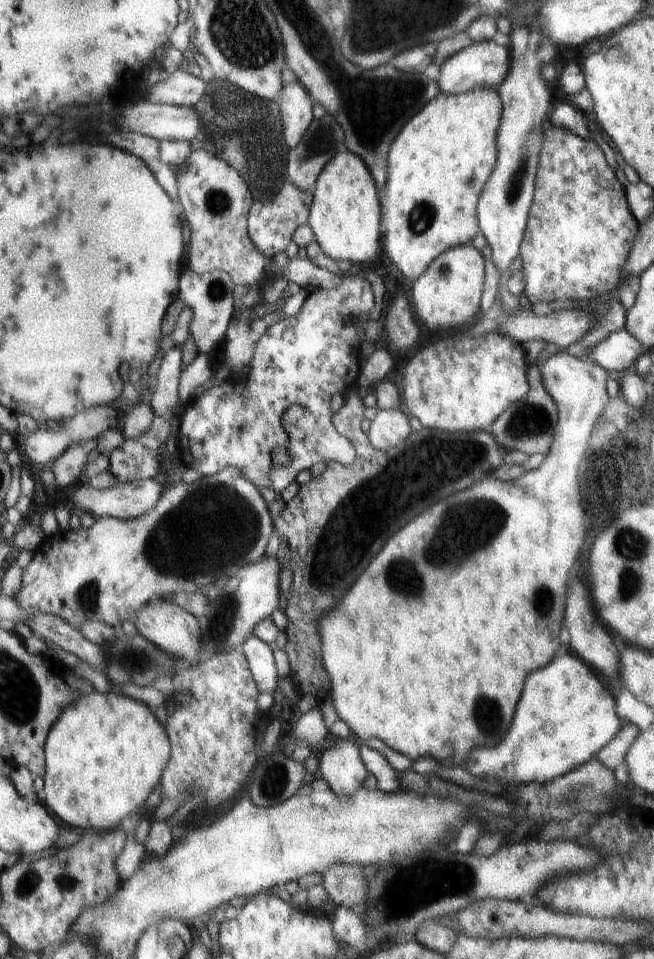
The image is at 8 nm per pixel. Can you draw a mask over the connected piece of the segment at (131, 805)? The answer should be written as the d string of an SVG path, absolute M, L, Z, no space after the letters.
M90 692L90 696L83 696L76 704L68 705L60 715L60 718L52 725L49 730L48 738L44 745L45 754L45 773L41 780L45 792L45 798L42 802L54 816L58 816L66 825L78 826L80 828L98 828L98 830L110 830L120 824L120 820L128 814L135 812L138 815L138 810L146 804L150 792L156 788L156 784L161 782L161 774L171 755L171 746L165 728L160 725L156 715L148 710L148 706L142 702L136 702L135 699L128 696L120 696L120 694L100 694L100 692Z

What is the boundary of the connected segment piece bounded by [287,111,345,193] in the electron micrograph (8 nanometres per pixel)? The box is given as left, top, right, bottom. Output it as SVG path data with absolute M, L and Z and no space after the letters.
M328 111L320 119L313 119L310 126L306 129L305 135L302 137L301 143L293 149L289 149L287 162L287 175L291 183L313 192L316 188L316 179L325 164L338 152L345 148L345 132L343 128L336 122L334 116Z

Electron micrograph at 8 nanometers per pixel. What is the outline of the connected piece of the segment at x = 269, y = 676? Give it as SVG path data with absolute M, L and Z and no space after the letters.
M252 634L239 649L246 657L259 692L274 692L280 676L275 667L273 647Z

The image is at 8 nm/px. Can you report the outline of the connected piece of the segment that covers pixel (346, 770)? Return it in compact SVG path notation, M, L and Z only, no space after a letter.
M344 739L340 744L326 750L319 759L319 775L326 780L334 794L353 795L368 778L368 769L364 766L359 753L359 743L354 739Z

